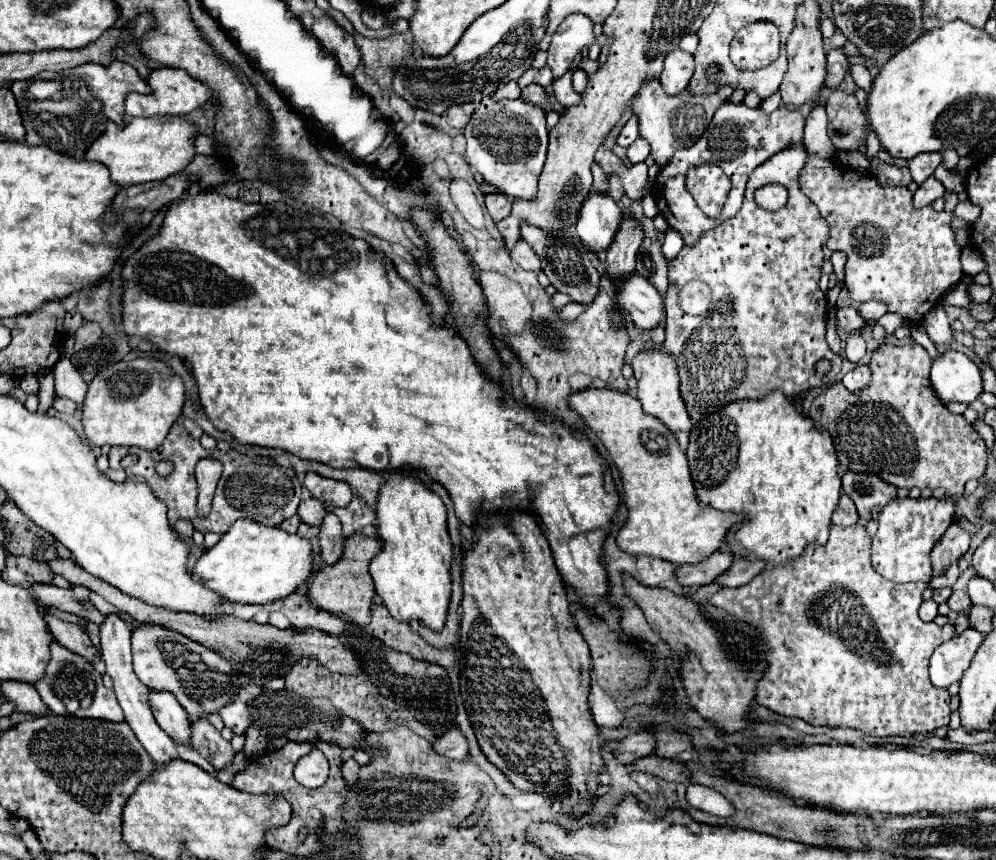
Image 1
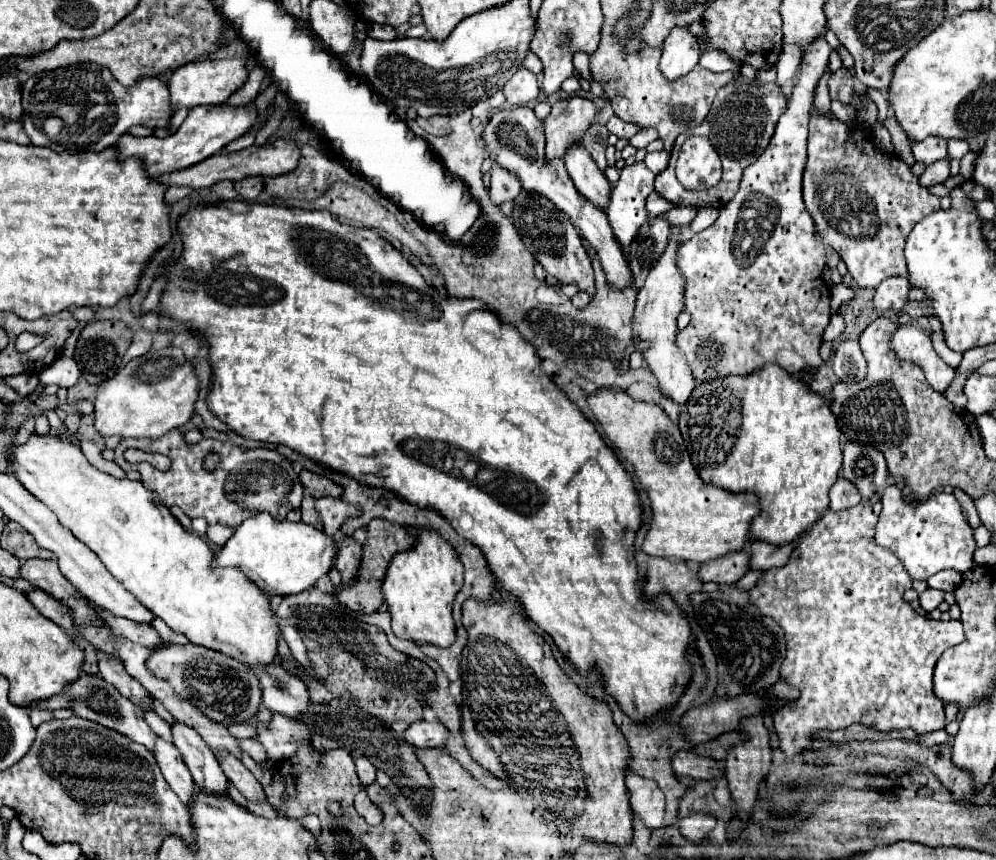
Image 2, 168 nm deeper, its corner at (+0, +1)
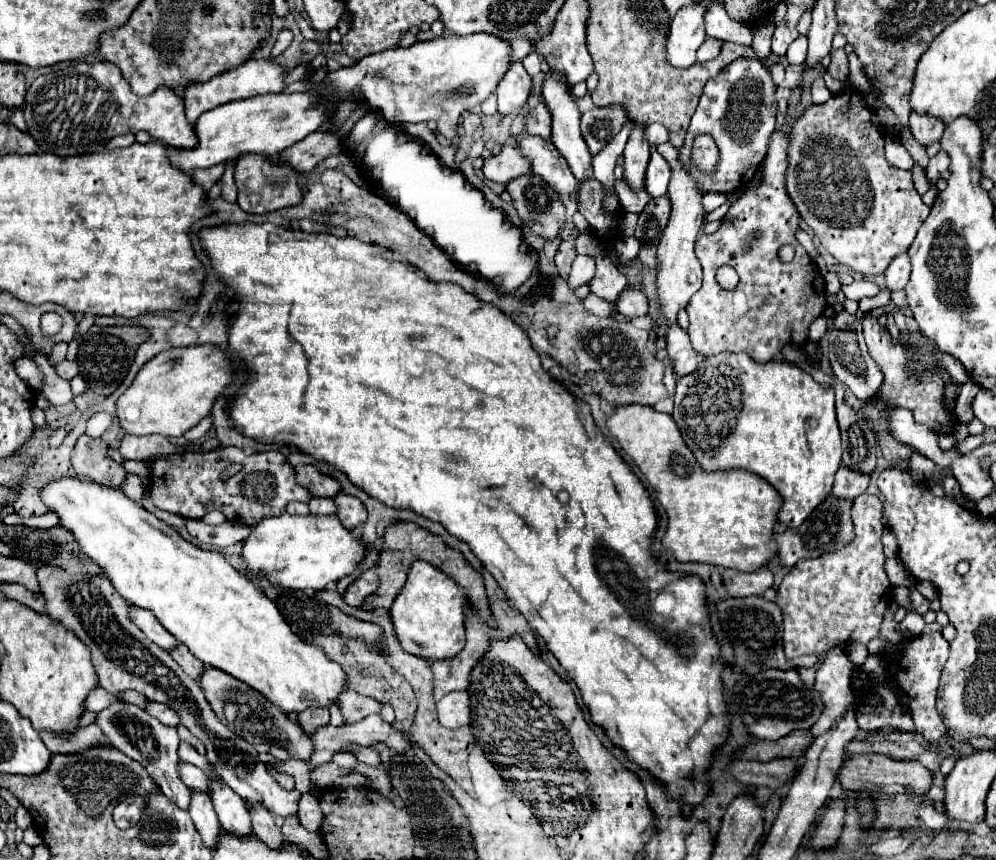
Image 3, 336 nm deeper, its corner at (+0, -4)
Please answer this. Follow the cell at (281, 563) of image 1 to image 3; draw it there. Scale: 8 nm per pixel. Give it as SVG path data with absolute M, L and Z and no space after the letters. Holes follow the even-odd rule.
M271 516L259 520L243 540L241 558L247 572L267 578L273 586L289 590L323 590L331 582L351 574L363 558L365 546L333 516Z

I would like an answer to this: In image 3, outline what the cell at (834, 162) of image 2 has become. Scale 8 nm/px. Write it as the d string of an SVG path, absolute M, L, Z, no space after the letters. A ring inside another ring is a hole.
M845 90L843 94L829 98L825 104L811 106L803 112L803 116L799 116L799 120L795 120L789 150L787 192L805 224L809 224L809 228L821 240L823 248L839 264L863 274L865 278L883 274L893 258L907 252L917 228L931 210L917 194L911 172L895 168L885 160L883 138L871 124L871 114L855 90Z

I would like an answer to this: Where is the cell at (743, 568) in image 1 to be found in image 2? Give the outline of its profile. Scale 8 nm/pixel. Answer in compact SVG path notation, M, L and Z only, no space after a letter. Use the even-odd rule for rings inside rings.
M795 539L791 545L767 545L765 541L753 541L751 545L751 569L771 569L785 565L791 557L791 549L795 549L799 539Z

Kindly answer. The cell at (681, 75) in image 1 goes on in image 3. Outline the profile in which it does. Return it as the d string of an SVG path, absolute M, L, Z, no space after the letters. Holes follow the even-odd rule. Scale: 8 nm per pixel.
M687 6L675 14L669 34L665 56L673 68L689 68L697 62L697 50L705 42L705 26L703 26L705 6Z

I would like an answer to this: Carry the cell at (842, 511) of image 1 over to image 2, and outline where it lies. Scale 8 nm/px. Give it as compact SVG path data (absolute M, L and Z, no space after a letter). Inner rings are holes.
M837 477L837 483L829 491L829 499L831 499L829 507L833 511L839 511L839 509L847 509L847 507L853 507L855 503L859 503L861 495L851 481L847 481L845 477Z

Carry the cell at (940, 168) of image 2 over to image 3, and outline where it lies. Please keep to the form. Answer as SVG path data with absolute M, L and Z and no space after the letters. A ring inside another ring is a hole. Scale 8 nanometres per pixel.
M941 150L935 158L929 160L929 166L927 166L927 180L931 182L931 186L935 186L941 174L947 170L949 170L949 156Z

